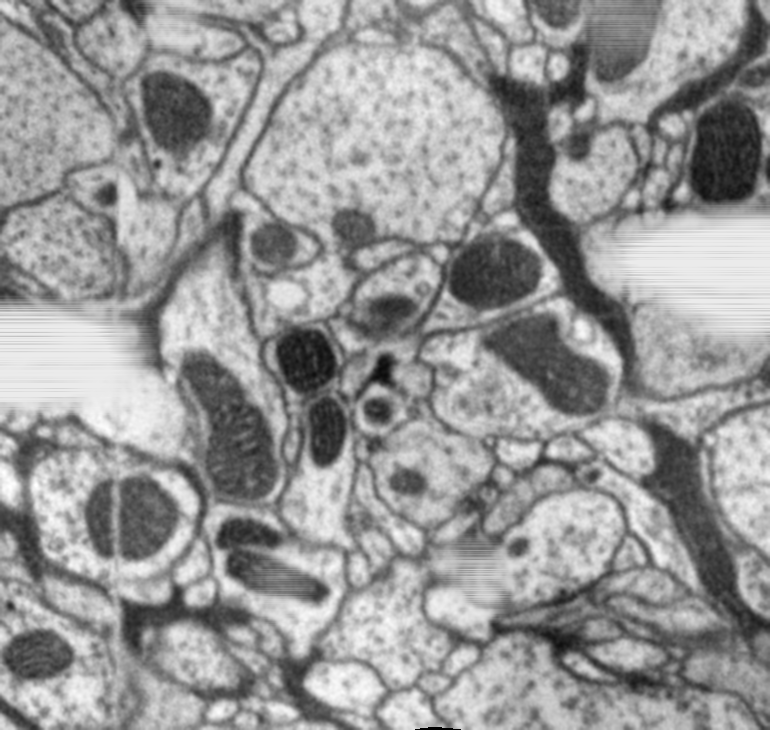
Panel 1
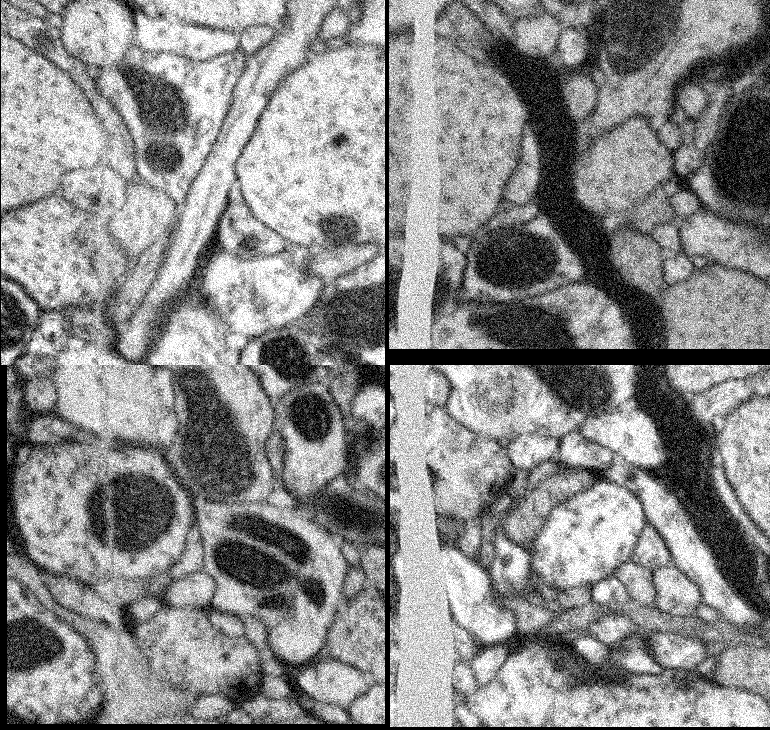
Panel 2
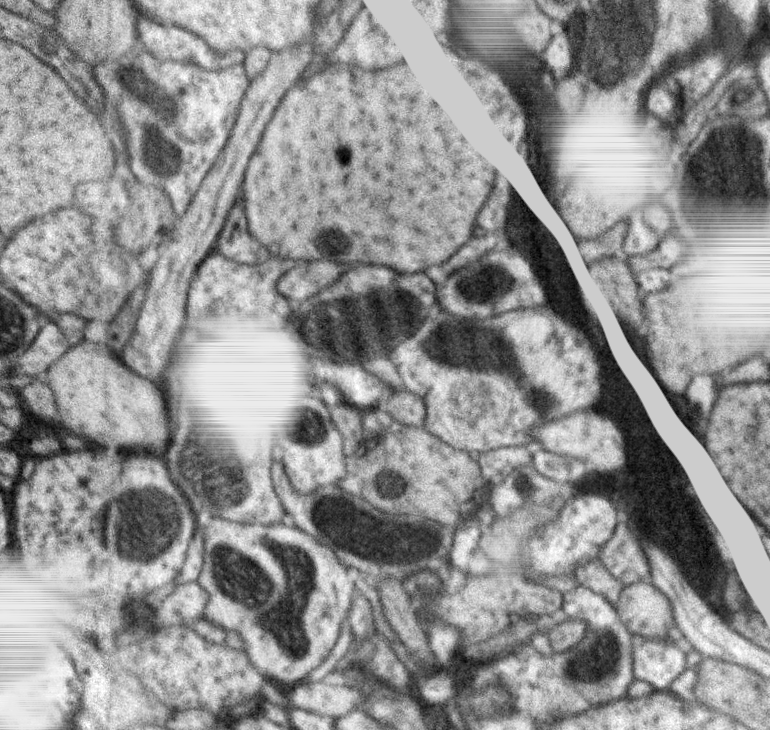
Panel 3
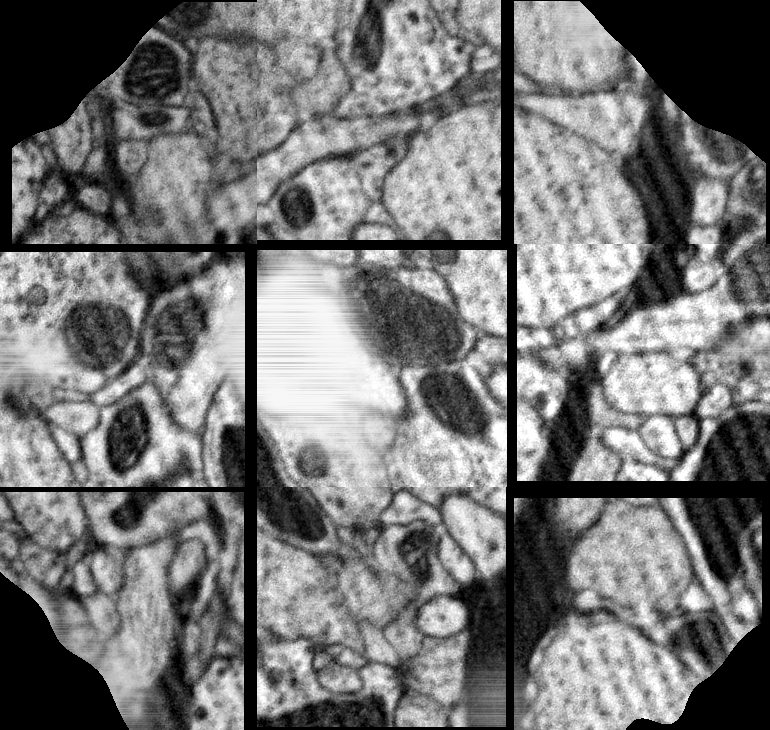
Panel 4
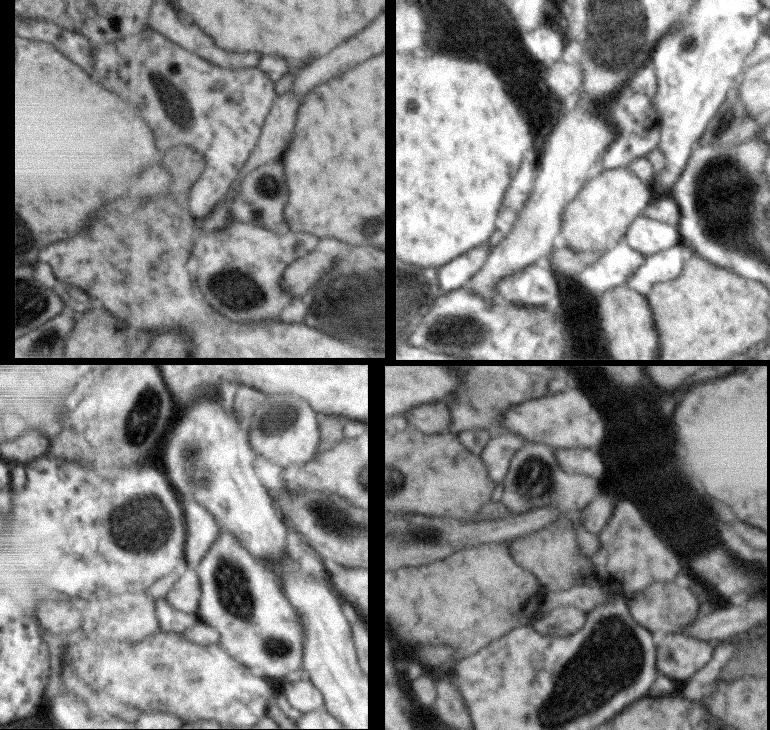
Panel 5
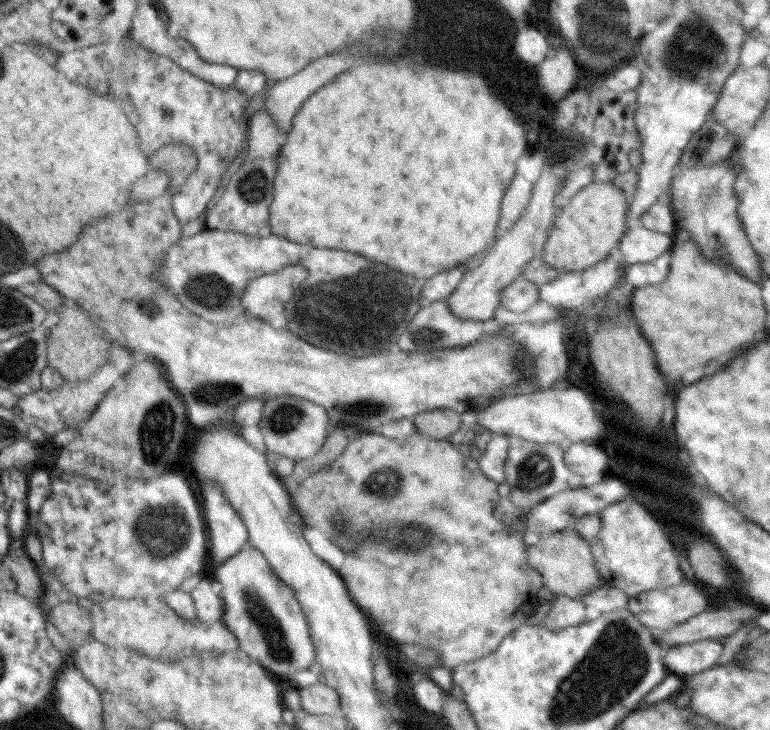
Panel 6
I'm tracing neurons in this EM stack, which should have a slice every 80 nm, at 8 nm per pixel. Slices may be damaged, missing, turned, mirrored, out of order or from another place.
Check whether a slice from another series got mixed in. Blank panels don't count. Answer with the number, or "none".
none

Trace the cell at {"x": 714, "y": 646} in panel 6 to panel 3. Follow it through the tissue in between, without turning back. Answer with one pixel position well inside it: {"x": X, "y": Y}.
{"x": 655, "y": 662}

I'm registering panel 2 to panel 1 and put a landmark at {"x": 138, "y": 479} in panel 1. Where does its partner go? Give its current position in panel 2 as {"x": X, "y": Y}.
{"x": 128, "y": 472}

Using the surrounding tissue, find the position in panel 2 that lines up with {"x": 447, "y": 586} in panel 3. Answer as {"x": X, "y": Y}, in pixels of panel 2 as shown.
{"x": 481, "y": 577}

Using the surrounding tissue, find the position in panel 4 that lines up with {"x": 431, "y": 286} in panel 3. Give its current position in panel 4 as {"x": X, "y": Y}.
{"x": 479, "y": 346}

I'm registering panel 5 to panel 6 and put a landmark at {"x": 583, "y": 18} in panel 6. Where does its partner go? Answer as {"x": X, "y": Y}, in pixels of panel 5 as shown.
{"x": 593, "y": 12}

